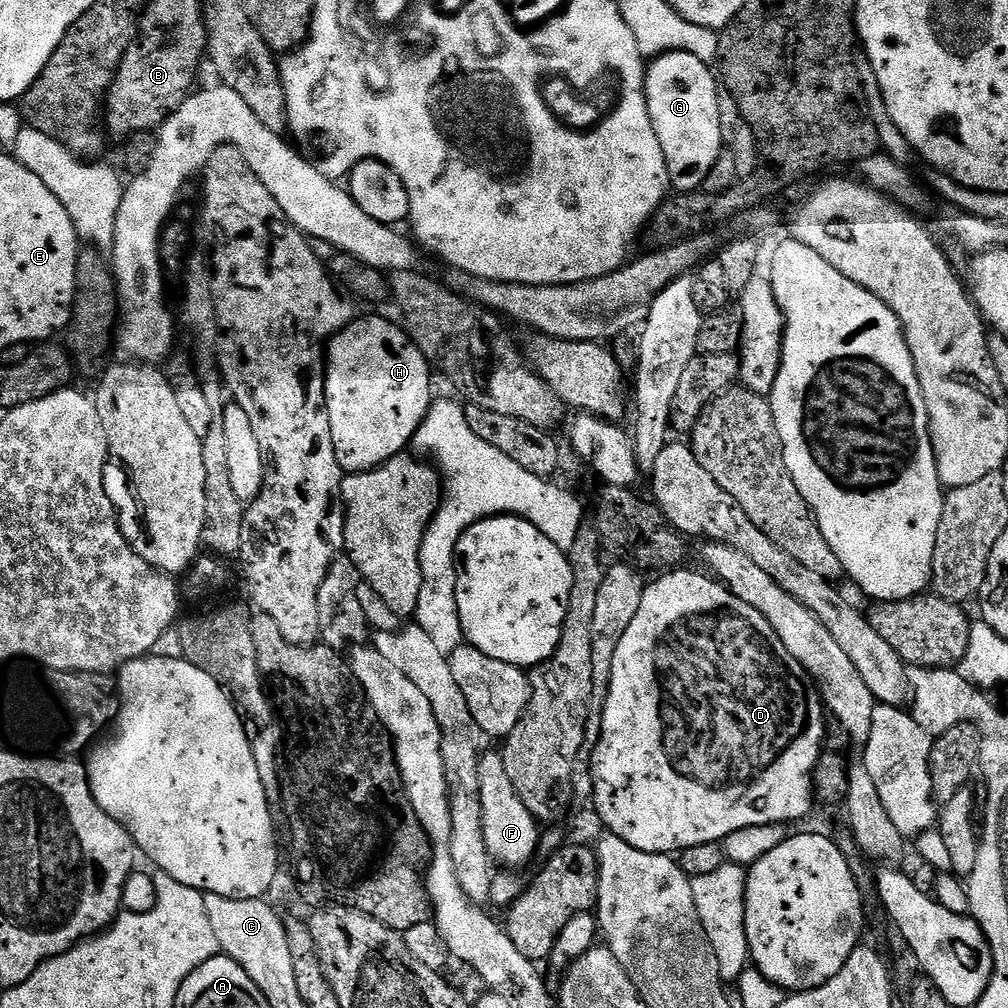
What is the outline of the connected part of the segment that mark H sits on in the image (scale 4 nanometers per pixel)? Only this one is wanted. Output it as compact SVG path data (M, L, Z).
M368 316L365 320L357 318L326 345L324 398L330 418L330 434L334 438L334 454L341 473L368 472L401 455L407 449L404 447L415 441L418 426L422 426L434 403L433 369L407 331L399 323L396 324L380 316Z

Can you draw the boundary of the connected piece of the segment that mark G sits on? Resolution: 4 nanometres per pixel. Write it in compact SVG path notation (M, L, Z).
M662 53L647 65L644 72L646 106L668 163L669 185L677 193L703 189L704 180L725 147L720 121L721 95L713 69L693 54Z

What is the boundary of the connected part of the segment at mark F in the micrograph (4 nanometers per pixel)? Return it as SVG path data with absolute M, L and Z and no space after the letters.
M485 751L480 758L480 796L478 803L482 806L482 826L484 827L485 846L493 861L501 860L504 864L524 864L536 852L540 844L540 832L536 817L526 810L522 798L506 774L504 757L499 751Z

